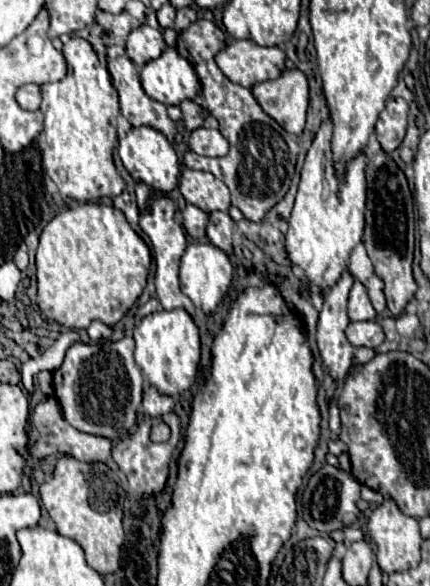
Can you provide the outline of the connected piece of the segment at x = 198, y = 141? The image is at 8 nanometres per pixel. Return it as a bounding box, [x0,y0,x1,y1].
[189,127,229,157]

